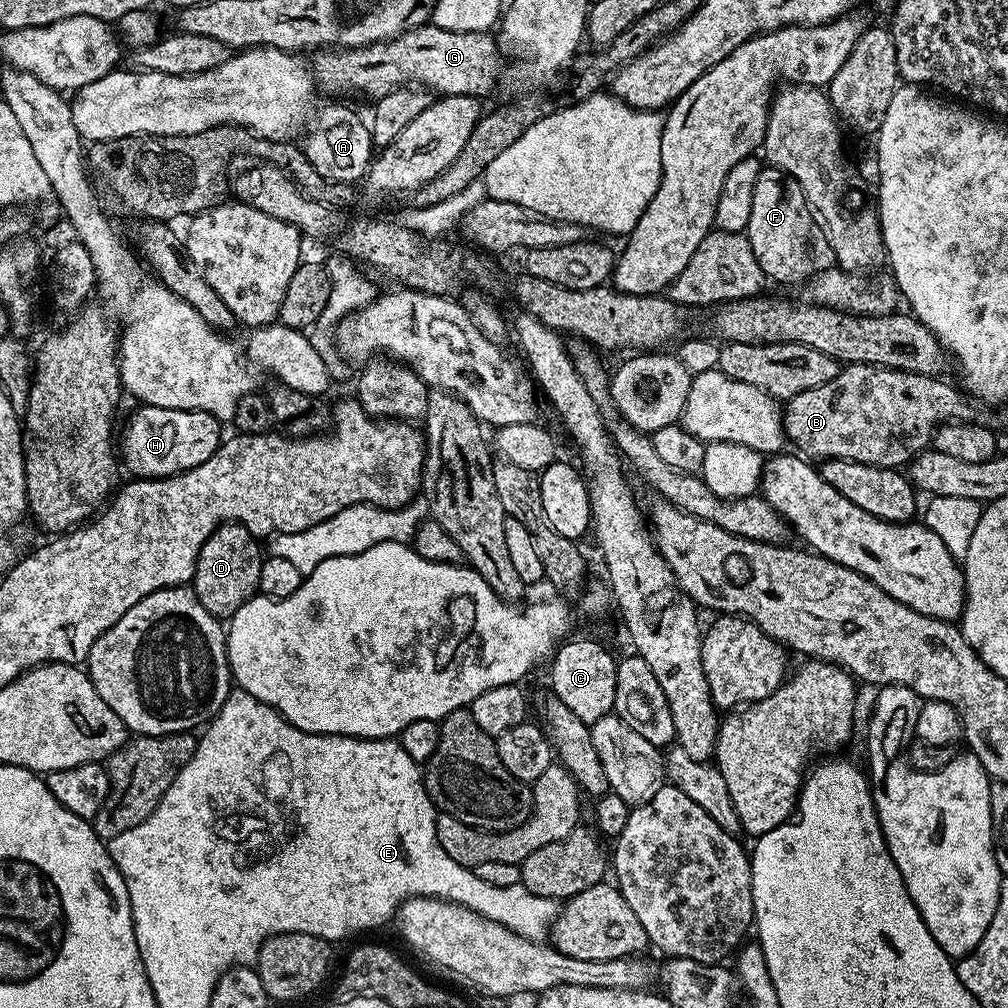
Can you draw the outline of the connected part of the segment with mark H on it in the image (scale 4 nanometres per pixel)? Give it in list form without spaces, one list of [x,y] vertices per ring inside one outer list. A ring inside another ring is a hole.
[[[140,406],[128,420],[128,433],[124,436],[122,464],[136,478],[177,476],[179,472],[202,466],[221,446],[221,421],[205,412],[187,412],[173,408]]]

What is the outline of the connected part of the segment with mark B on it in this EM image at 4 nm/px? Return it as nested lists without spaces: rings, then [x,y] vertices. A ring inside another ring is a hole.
[[[849,364],[841,367],[839,374],[830,378],[830,382],[822,382],[822,386],[814,386],[814,390],[806,390],[787,401],[782,412],[784,434],[790,444],[797,448],[793,448],[797,453],[816,462],[853,460],[879,468],[899,469],[931,445],[937,428],[943,424],[959,422],[996,426],[999,422],[1000,416],[996,413],[999,411],[995,407],[972,399],[957,385],[956,388],[940,376],[910,374],[893,368],[879,368],[873,364]]]

